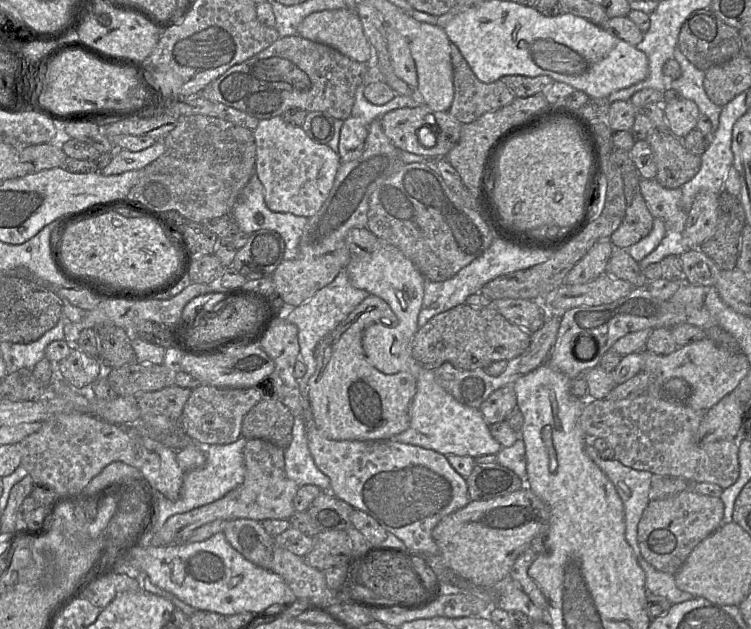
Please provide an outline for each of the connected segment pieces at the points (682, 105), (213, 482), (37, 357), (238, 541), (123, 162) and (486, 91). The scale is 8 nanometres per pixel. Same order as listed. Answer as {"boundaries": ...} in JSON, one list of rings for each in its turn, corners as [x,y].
{"boundaries":[[[[678,96],[663,102],[662,107],[669,123],[669,132],[675,137],[682,140],[696,128],[700,111],[693,101]]],[[[241,435],[231,444],[203,446],[206,452],[206,463],[201,468],[186,472],[180,497],[176,501],[169,500],[161,493],[153,495],[150,492],[151,515],[145,534],[149,535],[154,530],[161,528],[171,516],[210,504],[241,485],[245,475],[244,447],[246,443],[247,439]]],[[[63,311],[60,320],[52,329],[48,330],[38,340],[27,343],[11,344],[11,354],[14,364],[18,368],[25,368],[32,371],[33,367],[45,357],[45,350],[48,344],[56,340],[64,340],[64,326],[71,321],[64,316]]],[[[246,518],[231,520],[224,526],[223,533],[227,542],[246,560],[270,571],[276,543],[260,521]]],[[[157,140],[152,146],[137,152],[116,149],[111,162],[98,172],[102,175],[119,175],[127,171],[141,170],[154,162],[164,151],[163,140]]],[[[451,42],[454,98],[448,112],[461,123],[470,123],[481,115],[509,105],[515,94],[502,81],[492,83],[480,81]]]]}

